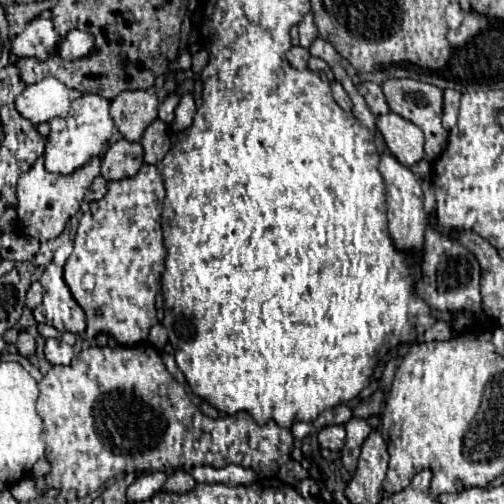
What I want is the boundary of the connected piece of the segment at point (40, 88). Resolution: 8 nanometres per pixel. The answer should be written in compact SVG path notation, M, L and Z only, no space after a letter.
M44 78L42 82L26 86L26 90L16 96L16 110L32 124L66 118L70 110L68 92L70 90L60 80Z

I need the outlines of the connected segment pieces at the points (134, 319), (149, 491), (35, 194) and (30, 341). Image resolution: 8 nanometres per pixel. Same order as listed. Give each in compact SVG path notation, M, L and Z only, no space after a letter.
M144 164L134 178L108 182L108 192L102 200L90 204L90 210L82 216L76 238L74 252L64 266L64 280L74 296L74 300L86 312L86 338L94 338L104 332L124 346L136 346L146 342L148 330L156 324L156 292L158 280L164 272L166 248L162 242L160 214L164 202L164 184L156 166Z
M172 470L170 472L154 472L144 478L138 478L134 484L128 486L128 500L134 500L134 502L148 500L154 492L160 492L168 474L172 474Z
M40 158L26 174L19 177L17 182L16 212L18 212L20 231L32 238L38 238L40 242L60 236L68 218L80 210L84 194L96 176L100 176L100 158L90 160L86 166L82 166L78 172L70 176L58 176L46 172L44 158Z
M20 332L18 340L16 340L16 348L24 358L30 358L36 352L36 342L28 332Z

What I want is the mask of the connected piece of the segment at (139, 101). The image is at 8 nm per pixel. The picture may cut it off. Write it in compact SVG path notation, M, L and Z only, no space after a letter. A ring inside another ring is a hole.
M146 90L122 92L110 102L110 116L126 140L140 142L146 126L158 118L158 98Z

